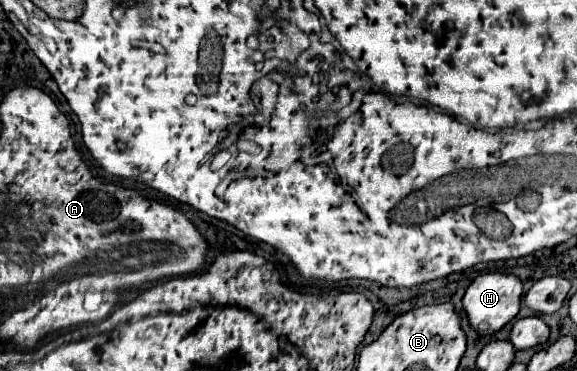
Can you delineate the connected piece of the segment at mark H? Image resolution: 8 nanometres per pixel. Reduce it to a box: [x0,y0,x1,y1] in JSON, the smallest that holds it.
[462,273,522,335]

